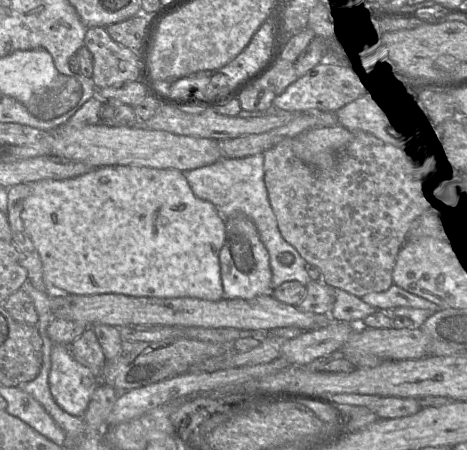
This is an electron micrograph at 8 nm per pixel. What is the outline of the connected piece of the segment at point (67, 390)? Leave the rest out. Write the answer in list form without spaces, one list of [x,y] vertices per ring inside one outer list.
[[[54,344],[51,351],[49,388],[54,400],[67,413],[82,417],[100,384],[89,368],[79,363],[68,346]]]

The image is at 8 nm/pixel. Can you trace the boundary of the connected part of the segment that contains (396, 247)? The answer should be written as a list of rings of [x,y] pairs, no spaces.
[[[354,131],[353,139],[337,156],[337,163],[333,172],[318,172],[312,167],[300,161],[293,153],[294,138],[284,139],[274,147],[266,150],[264,154],[264,182],[268,193],[268,198],[272,210],[276,216],[279,231],[282,237],[306,260],[319,268],[322,274],[322,281],[334,289],[341,289],[351,293],[359,298],[370,294],[379,293],[388,290],[393,283],[393,269],[396,263],[397,255],[405,241],[407,233],[416,217],[424,211],[436,207],[445,202],[444,194],[436,181],[428,165],[420,160],[416,160],[410,155],[393,148],[373,135],[364,131]]]

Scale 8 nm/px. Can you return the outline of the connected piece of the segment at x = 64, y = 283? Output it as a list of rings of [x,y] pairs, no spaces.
[[[132,165],[102,166],[70,179],[39,180],[33,183],[32,191],[24,201],[21,219],[39,253],[45,282],[53,291],[75,295],[121,294],[150,298],[190,297],[208,301],[219,301],[224,298],[219,252],[225,241],[225,219],[211,202],[200,199],[193,193],[183,172],[178,169]]]

